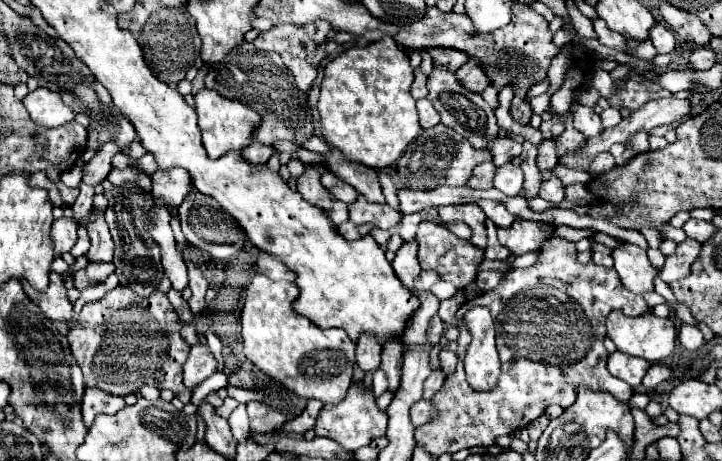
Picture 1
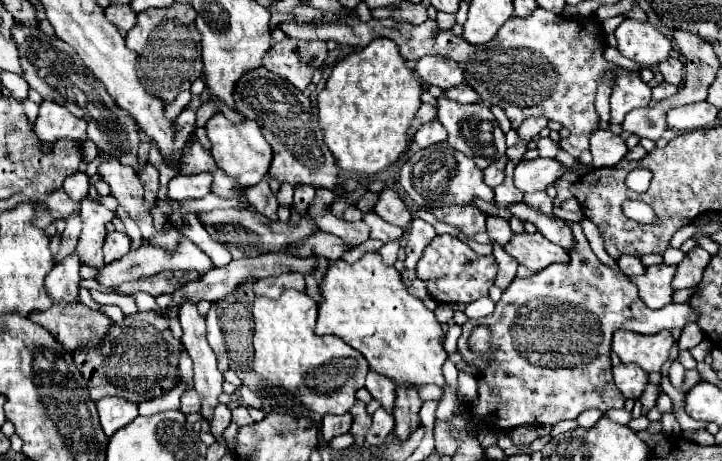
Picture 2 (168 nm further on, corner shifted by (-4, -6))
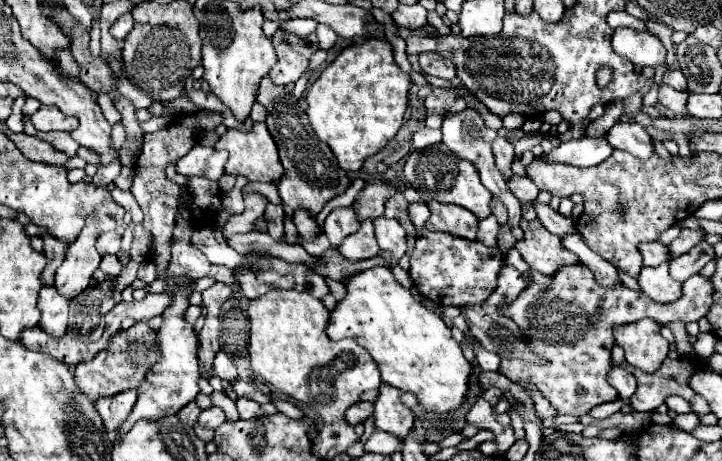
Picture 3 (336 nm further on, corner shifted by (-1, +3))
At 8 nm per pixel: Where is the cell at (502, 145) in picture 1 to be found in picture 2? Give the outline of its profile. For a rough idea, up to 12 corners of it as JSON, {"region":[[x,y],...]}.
{"region":[[515,164],[505,168],[505,180],[495,188],[499,212],[497,216],[509,220],[509,206],[523,200],[513,184]]}

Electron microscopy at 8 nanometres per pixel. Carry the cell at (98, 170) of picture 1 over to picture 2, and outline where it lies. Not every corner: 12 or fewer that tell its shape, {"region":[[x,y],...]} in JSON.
{"region":[[99,198],[81,200],[79,260],[103,268],[105,224],[113,212]]}

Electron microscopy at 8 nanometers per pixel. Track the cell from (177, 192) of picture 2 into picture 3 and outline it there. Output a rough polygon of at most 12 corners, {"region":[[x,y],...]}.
{"region":[[194,145],[176,163],[184,177],[218,181],[228,151]]}

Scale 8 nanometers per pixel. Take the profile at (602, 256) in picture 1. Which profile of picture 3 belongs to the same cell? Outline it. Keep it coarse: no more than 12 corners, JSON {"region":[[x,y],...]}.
{"region":[[642,243],[638,251],[644,265],[658,267],[668,261],[668,247]]}

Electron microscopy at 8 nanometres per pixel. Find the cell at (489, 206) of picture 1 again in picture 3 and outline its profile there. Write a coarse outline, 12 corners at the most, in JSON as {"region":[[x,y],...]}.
{"region":[[494,215],[482,219],[478,225],[478,241],[496,245],[498,225]]}

